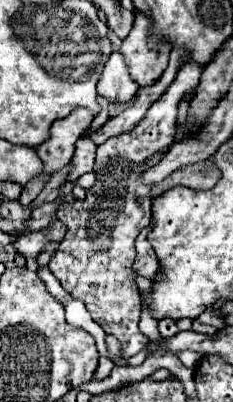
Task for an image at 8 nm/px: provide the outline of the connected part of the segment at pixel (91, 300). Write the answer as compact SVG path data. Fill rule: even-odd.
M185 62L167 92L147 110L145 118L133 130L113 136L105 144L97 146L97 182L87 192L85 202L77 200L75 206L67 206L67 210L57 214L63 218L63 222L67 222L67 226L71 226L71 238L65 238L59 244L59 250L51 256L49 270L71 296L85 302L91 318L107 334L119 338L125 358L131 358L149 342L147 336L143 336L137 328L141 314L141 294L131 280L131 264L135 256L135 238L151 222L151 186L137 184L135 176L139 172L135 170L135 164L173 142L177 128L177 106L187 92L197 88L201 72L203 66L199 62Z

